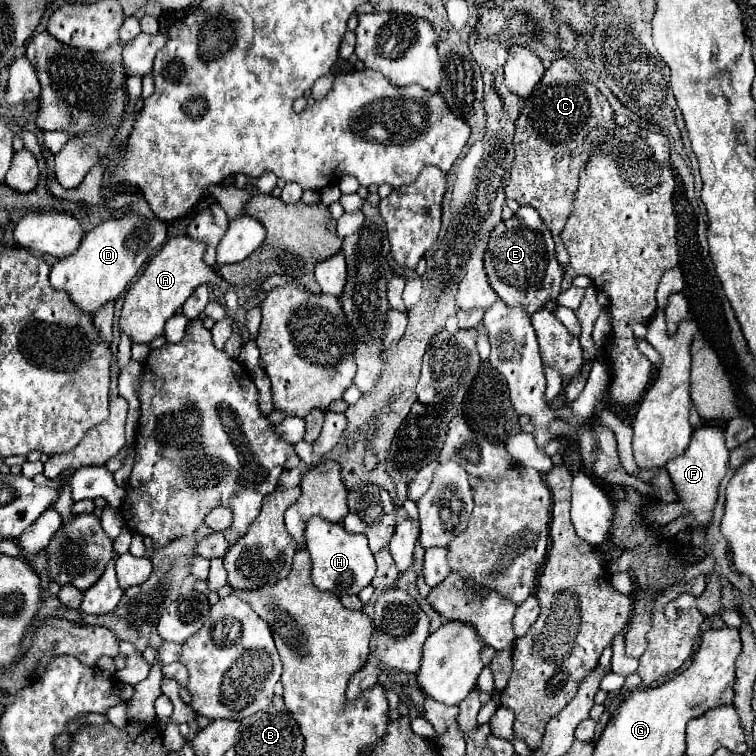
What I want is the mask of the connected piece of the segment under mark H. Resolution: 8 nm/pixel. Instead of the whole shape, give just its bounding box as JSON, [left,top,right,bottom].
[305,517,375,597]

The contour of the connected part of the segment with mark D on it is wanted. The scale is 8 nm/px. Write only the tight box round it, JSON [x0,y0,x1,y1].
[51,215,167,313]

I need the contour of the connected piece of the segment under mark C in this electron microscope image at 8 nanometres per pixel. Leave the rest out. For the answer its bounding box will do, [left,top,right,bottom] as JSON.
[505,57,613,265]

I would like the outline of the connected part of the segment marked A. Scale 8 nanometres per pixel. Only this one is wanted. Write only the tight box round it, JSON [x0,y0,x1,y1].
[119,235,215,343]

